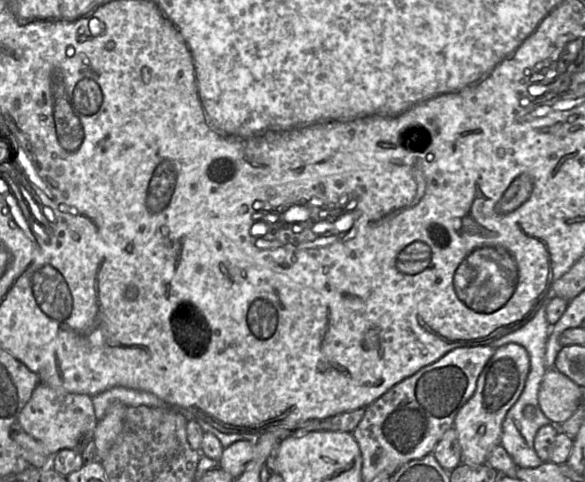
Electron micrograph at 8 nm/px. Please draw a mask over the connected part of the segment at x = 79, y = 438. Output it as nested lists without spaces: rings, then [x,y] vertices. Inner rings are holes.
[[[39,383],[29,401],[21,410],[17,422],[23,427],[26,433],[41,443],[53,456],[62,449],[76,450],[81,454],[82,449],[93,439],[98,420],[95,416],[92,397],[89,395],[68,393]]]

